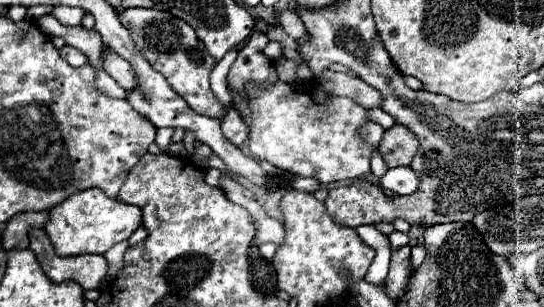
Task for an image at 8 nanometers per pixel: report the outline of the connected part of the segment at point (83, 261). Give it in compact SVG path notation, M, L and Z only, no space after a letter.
M30 229L30 249L34 251L40 267L54 283L76 281L84 291L96 289L108 271L106 259L102 255L78 255L78 257L58 257L54 247L44 233L44 229Z

